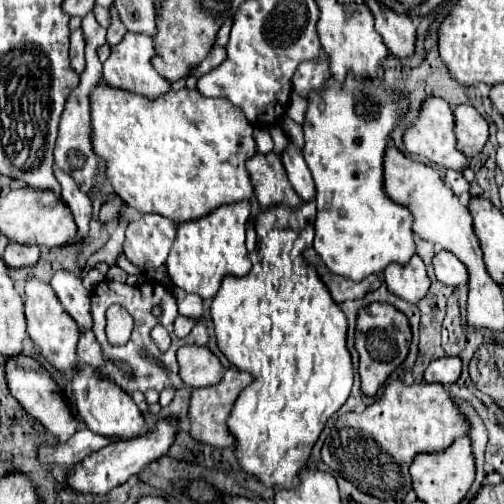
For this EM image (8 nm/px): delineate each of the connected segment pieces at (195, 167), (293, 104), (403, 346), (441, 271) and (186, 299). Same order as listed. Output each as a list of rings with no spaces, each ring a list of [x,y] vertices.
[[[99,81],[89,95],[91,101],[91,143],[99,159],[107,163],[105,177],[117,197],[139,213],[157,213],[175,223],[193,221],[225,203],[251,199],[253,185],[245,161],[257,153],[251,137],[253,127],[245,113],[229,101],[207,99],[197,89],[181,89],[157,99],[139,93],[113,89]]]
[[[293,91],[287,108],[287,115],[296,123],[303,124],[306,109],[307,101]]]
[[[371,303],[361,309],[357,315],[355,327],[355,347],[361,357],[359,373],[361,373],[361,391],[367,397],[373,397],[379,387],[387,381],[387,377],[403,363],[411,345],[411,327],[407,317],[389,303]]]
[[[439,251],[435,257],[433,257],[433,265],[435,265],[435,275],[441,283],[445,285],[451,285],[451,287],[459,287],[459,285],[465,285],[469,281],[469,275],[467,275],[467,267],[449,251]]]
[[[173,287],[173,295],[175,295],[177,303],[179,303],[179,313],[181,313],[181,315],[199,319],[199,317],[205,313],[205,309],[203,309],[203,299],[201,299],[201,297],[183,293],[183,289],[179,289],[179,287]]]

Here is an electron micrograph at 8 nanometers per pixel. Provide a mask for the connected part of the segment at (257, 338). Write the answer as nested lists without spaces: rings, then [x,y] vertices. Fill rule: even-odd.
[[[315,200],[311,203],[301,203],[297,207],[287,207],[287,205],[273,205],[269,207],[267,211],[259,213],[255,217],[255,231],[257,231],[257,249],[253,253],[249,253],[249,259],[253,263],[251,271],[243,277],[235,277],[235,275],[227,275],[223,277],[221,281],[221,289],[217,291],[217,297],[213,297],[211,301],[211,317],[213,317],[213,323],[215,323],[215,337],[217,337],[217,345],[219,349],[227,355],[227,359],[239,367],[241,371],[247,371],[255,377],[255,381],[239,395],[235,407],[233,407],[233,413],[227,421],[229,425],[229,431],[235,435],[237,439],[237,447],[235,447],[235,453],[237,453],[237,459],[241,463],[241,467],[259,477],[267,487],[283,487],[283,489],[293,489],[297,487],[297,473],[299,469],[307,463],[307,457],[311,453],[311,447],[315,445],[319,433],[323,431],[327,419],[347,401],[349,393],[351,393],[351,385],[353,385],[353,363],[351,363],[351,355],[349,355],[349,349],[347,349],[347,317],[345,313],[341,311],[341,307],[333,301],[333,297],[329,295],[329,289],[323,285],[323,281],[319,279],[317,275],[317,269],[313,265],[309,265],[305,259],[303,259],[303,251],[307,247],[311,247],[313,239],[315,237],[314,223],[316,219],[317,206]]]

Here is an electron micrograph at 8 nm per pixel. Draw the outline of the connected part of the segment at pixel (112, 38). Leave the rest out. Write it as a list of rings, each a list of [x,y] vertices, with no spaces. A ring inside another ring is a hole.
[[[111,4],[111,6],[109,7],[109,11],[111,14],[112,21],[111,25],[107,29],[106,40],[110,46],[113,46],[119,43],[119,41],[121,41],[125,33],[127,33],[127,29],[125,28],[123,23],[121,23],[119,14],[113,4]]]

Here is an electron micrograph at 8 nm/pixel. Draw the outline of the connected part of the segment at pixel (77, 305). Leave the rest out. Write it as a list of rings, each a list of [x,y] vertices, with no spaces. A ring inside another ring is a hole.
[[[57,271],[51,279],[51,287],[55,289],[61,305],[69,311],[69,315],[77,321],[81,329],[91,329],[91,297],[89,291],[83,287],[81,279],[69,271]]]

